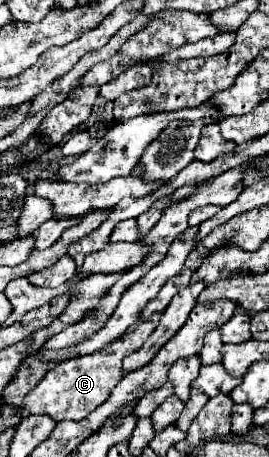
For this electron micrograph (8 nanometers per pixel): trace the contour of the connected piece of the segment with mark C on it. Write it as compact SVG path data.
M153 314L149 322L139 322L133 332L123 334L121 338L115 338L109 346L99 350L97 354L77 356L65 362L59 362L53 370L45 374L45 378L25 396L23 408L27 408L31 414L49 414L55 422L61 420L83 420L89 416L91 410L95 410L101 402L105 402L111 394L111 390L117 386L117 382L123 378L121 360L139 350L145 342L145 338L155 330L161 314Z

